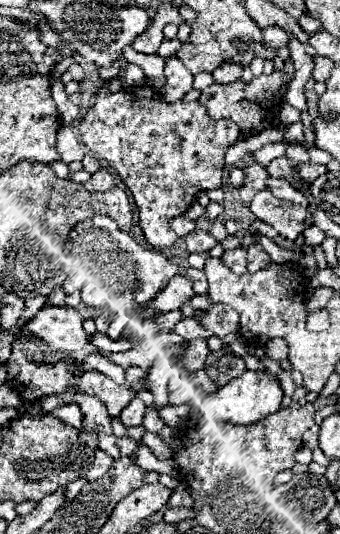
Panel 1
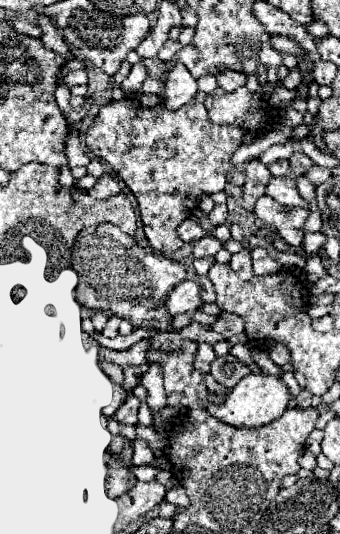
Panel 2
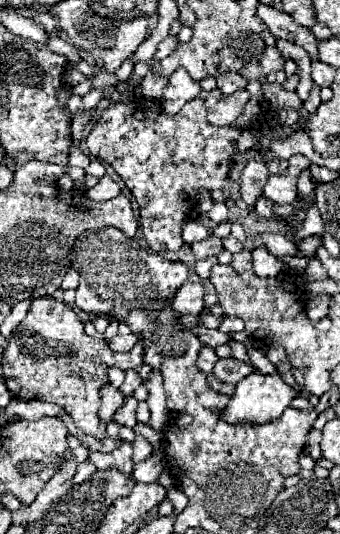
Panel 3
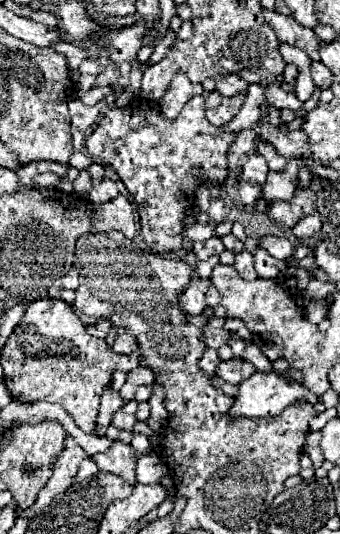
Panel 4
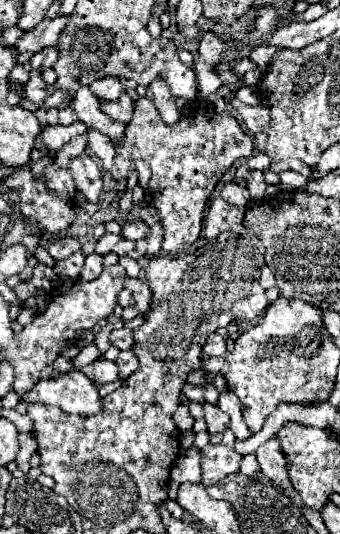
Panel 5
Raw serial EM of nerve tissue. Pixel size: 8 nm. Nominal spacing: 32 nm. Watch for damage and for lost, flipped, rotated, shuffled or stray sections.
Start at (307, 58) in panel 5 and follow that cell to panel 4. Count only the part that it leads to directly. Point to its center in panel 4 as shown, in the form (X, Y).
(0, 84)

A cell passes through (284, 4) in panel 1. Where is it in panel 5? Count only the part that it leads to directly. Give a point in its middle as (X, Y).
(33, 10)

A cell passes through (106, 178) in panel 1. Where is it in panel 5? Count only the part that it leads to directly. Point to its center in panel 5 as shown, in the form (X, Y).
(232, 194)

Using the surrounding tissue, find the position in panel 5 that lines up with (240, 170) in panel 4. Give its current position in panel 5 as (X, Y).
(99, 170)

